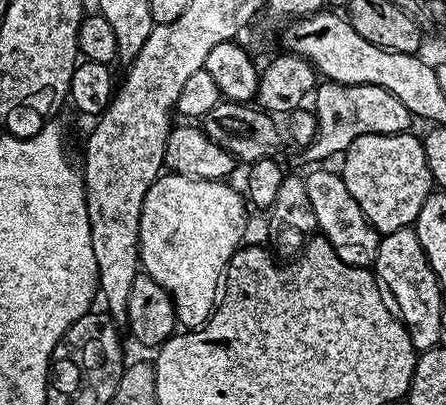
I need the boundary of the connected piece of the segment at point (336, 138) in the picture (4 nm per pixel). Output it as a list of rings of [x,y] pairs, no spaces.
[[[318,82],[311,96],[311,110],[317,117],[315,137],[304,148],[305,155],[317,165],[320,159],[340,156],[355,141],[364,135],[404,135],[410,130],[411,116],[407,105],[379,89],[379,85],[347,85],[346,83]]]

